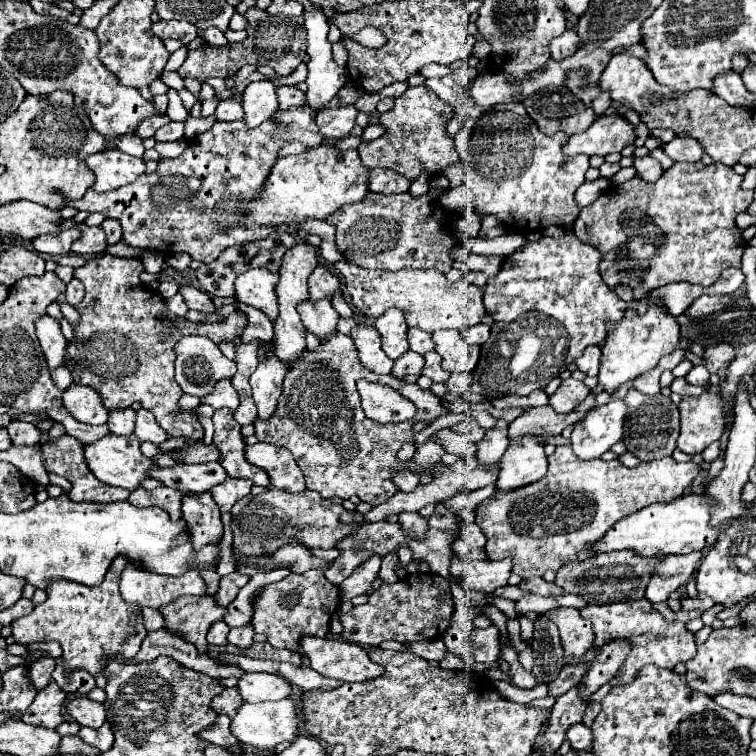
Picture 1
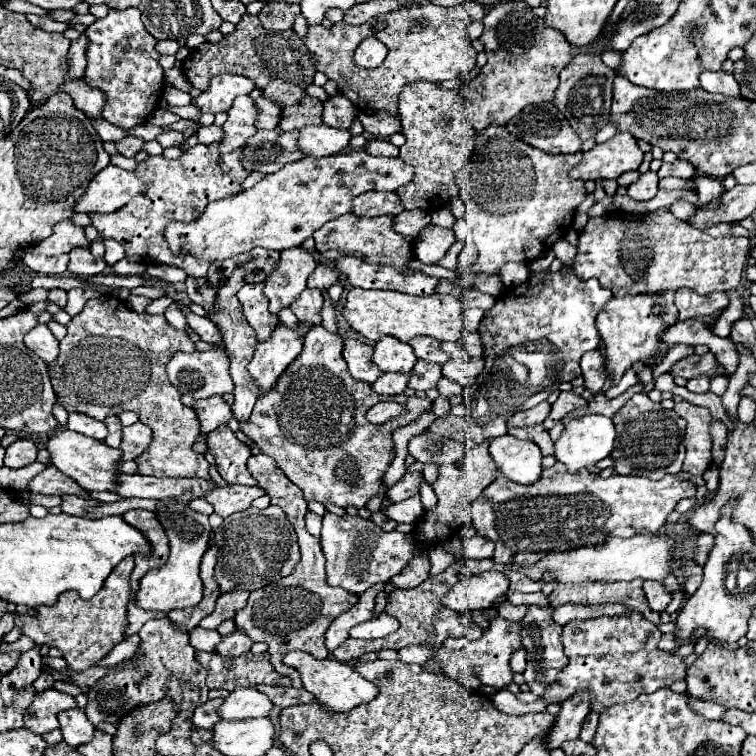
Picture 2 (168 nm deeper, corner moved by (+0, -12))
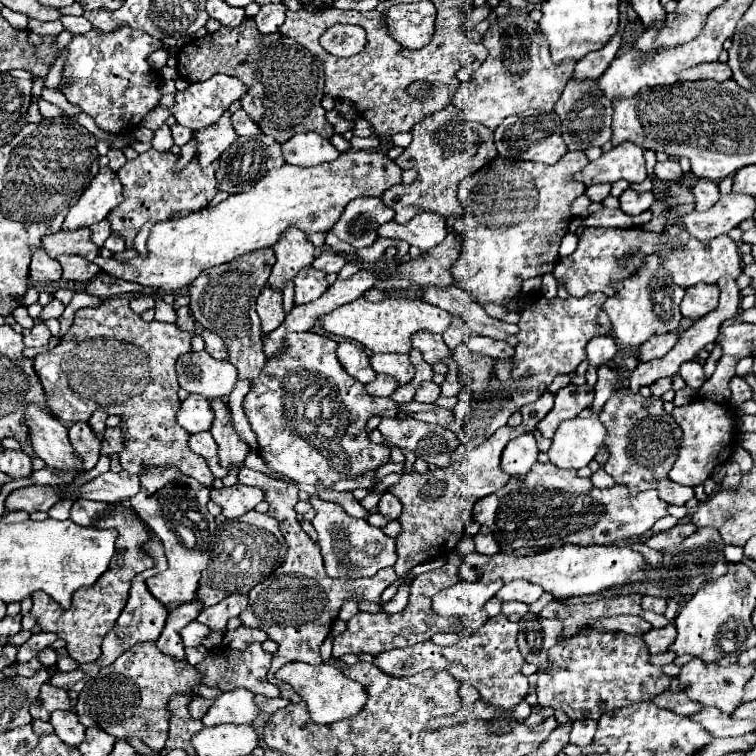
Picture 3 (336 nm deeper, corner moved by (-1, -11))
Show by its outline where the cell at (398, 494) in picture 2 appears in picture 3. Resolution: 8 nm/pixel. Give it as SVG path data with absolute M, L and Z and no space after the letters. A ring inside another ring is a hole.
M384 493L384 495L380 497L380 503L378 503L378 513L380 513L380 515L384 515L388 521L398 519L400 511L402 511L402 505L398 503L398 499L394 499L394 495Z

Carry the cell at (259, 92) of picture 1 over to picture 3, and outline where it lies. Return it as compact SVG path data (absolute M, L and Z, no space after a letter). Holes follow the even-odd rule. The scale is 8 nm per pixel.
M226 111L216 123L196 131L196 157L202 167L216 161L236 139L234 127L230 127L230 113Z

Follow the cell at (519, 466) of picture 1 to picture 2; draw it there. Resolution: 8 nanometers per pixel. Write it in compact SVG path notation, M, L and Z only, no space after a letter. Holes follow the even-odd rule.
M497 436L491 440L489 454L497 468L517 484L535 484L541 478L541 450L531 440L519 440L515 436Z

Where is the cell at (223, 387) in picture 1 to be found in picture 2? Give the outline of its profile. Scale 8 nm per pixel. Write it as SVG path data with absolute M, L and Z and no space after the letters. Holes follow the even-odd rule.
M211 396L205 400L197 400L193 404L193 410L199 416L203 434L209 434L211 430L215 430L221 424L227 424L231 420L231 406L225 402L223 396Z

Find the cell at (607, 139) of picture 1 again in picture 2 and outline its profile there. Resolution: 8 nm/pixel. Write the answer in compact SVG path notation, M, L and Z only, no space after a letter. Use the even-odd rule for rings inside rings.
M617 132L611 140L583 152L583 160L569 170L569 176L581 180L617 180L623 172L637 170L641 162L643 152L637 146L637 140L629 132Z

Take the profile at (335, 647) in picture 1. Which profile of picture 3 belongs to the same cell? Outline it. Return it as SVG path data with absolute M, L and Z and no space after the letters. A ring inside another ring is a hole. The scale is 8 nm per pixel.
M290 663L276 673L276 679L288 683L302 697L302 701L308 705L308 713L314 723L328 725L346 717L354 717L366 703L364 687L360 683L354 683L352 679L346 679L340 669L328 663L314 667L308 663Z

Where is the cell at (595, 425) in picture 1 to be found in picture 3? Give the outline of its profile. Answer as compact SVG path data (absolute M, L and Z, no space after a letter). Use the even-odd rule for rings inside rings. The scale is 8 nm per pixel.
M596 415L588 419L574 417L562 421L548 449L550 463L554 463L560 469L586 467L598 453L598 447L604 445L604 437L606 427L602 427Z

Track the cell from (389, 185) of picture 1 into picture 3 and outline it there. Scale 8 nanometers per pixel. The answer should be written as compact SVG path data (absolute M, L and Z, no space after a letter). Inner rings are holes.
M362 197L354 199L346 205L346 211L342 213L342 219L334 225L332 233L338 235L338 239L350 243L356 249L370 247L376 241L378 227L382 223L388 223L394 219L394 211L382 203L378 197Z

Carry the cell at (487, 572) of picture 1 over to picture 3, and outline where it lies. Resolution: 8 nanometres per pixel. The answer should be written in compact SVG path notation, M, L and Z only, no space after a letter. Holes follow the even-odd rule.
M502 581L498 583L462 583L440 591L432 597L432 611L446 617L466 617L476 613L484 607L488 599L496 595L496 591L502 587Z

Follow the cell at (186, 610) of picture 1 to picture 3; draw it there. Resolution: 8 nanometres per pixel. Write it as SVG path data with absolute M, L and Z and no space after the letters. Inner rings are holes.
M138 643L126 653L122 653L112 665L102 667L102 671L86 681L86 687L78 695L74 707L80 723L84 727L98 727L118 739L138 737L146 747L160 751L164 749L168 735L166 703L174 693L190 693L194 697L194 685L202 683L196 667L186 661L174 661L162 655L154 643Z

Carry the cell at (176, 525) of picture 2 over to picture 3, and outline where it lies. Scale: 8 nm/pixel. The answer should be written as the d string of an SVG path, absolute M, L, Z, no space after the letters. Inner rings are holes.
M146 467L146 471L138 477L140 493L130 499L130 507L134 507L146 527L162 539L168 557L168 569L146 579L148 591L164 605L188 603L196 595L200 573L206 569L214 547L216 523L206 509L206 503L210 501L210 487L204 487L174 467Z

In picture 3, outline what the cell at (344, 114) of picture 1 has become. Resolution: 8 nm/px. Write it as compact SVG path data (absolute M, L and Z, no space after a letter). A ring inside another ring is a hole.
M304 131L294 135L282 145L282 157L290 165L314 167L326 161L334 161L340 153L332 147L328 139L322 139L314 131Z

